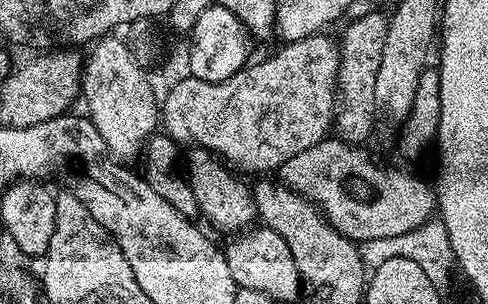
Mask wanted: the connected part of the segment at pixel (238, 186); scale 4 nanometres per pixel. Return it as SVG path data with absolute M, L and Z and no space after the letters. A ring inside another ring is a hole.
M193 146L186 154L186 177L198 200L200 214L208 222L213 222L226 236L236 236L249 229L257 221L256 205L252 195L252 186L244 183L243 177L237 176L226 165L224 159L217 158L206 148ZM188 162L188 170L187 170Z

